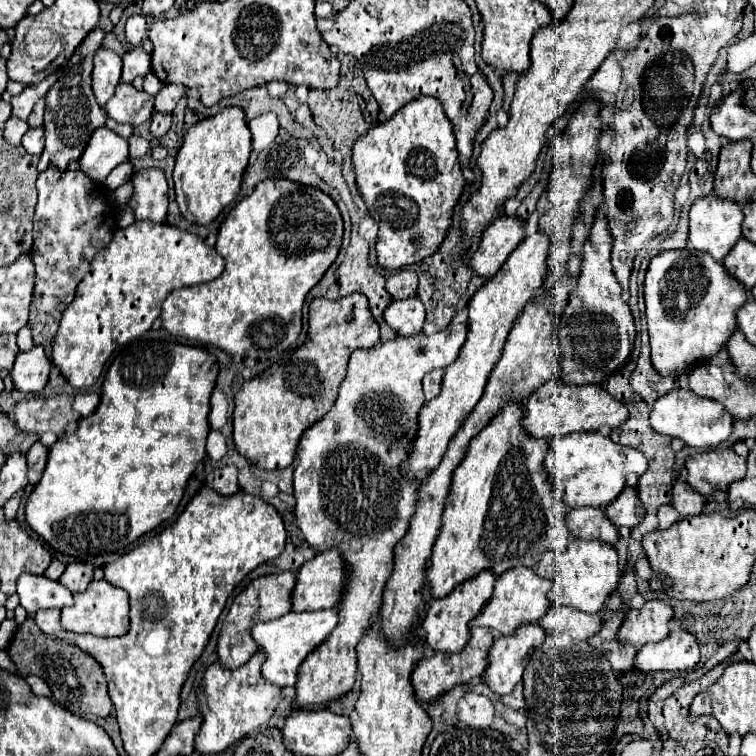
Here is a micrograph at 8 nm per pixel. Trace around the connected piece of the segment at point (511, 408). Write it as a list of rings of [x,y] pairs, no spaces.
[[[506,403],[500,411],[500,415],[496,415],[496,419],[492,419],[492,423],[488,423],[472,441],[470,441],[470,447],[466,451],[466,457],[462,459],[462,463],[456,467],[454,475],[452,475],[452,485],[450,485],[450,491],[448,491],[448,499],[446,499],[446,505],[444,505],[444,513],[442,513],[442,527],[440,527],[440,533],[436,537],[436,543],[434,543],[434,549],[432,549],[432,567],[428,569],[426,573],[426,579],[428,579],[428,589],[430,589],[430,595],[434,599],[438,597],[444,597],[448,595],[458,583],[474,577],[476,573],[480,573],[482,569],[490,569],[494,571],[494,575],[502,575],[504,571],[512,569],[512,567],[518,567],[518,565],[524,565],[524,567],[530,567],[530,565],[536,565],[540,561],[540,557],[546,553],[546,551],[564,551],[564,547],[568,547],[568,541],[570,541],[570,531],[566,527],[566,513],[568,513],[568,507],[564,507],[562,503],[556,503],[556,495],[554,495],[554,489],[550,485],[550,477],[546,475],[546,469],[544,469],[544,455],[550,447],[550,439],[536,439],[532,437],[528,431],[524,431],[524,405],[522,403]]]

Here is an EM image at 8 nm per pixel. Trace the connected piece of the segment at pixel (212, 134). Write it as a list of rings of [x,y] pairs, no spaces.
[[[226,107],[218,115],[192,125],[184,133],[174,165],[174,189],[180,213],[192,223],[208,225],[240,191],[242,173],[252,151],[250,129],[240,107]]]

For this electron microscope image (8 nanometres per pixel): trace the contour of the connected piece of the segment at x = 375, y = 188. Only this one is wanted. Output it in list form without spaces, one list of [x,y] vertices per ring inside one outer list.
[[[420,97],[404,105],[388,123],[374,125],[356,139],[352,165],[358,191],[378,223],[378,265],[390,271],[432,255],[444,239],[452,209],[466,185],[460,171],[452,123],[436,97]]]

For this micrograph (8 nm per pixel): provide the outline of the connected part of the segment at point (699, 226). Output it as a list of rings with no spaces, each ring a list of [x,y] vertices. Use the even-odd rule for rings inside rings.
[[[714,193],[700,197],[694,201],[690,209],[690,235],[688,235],[688,245],[696,251],[706,251],[710,253],[716,261],[722,261],[722,257],[736,245],[736,241],[742,237],[740,235],[742,227],[742,207],[730,199],[720,199]]]

